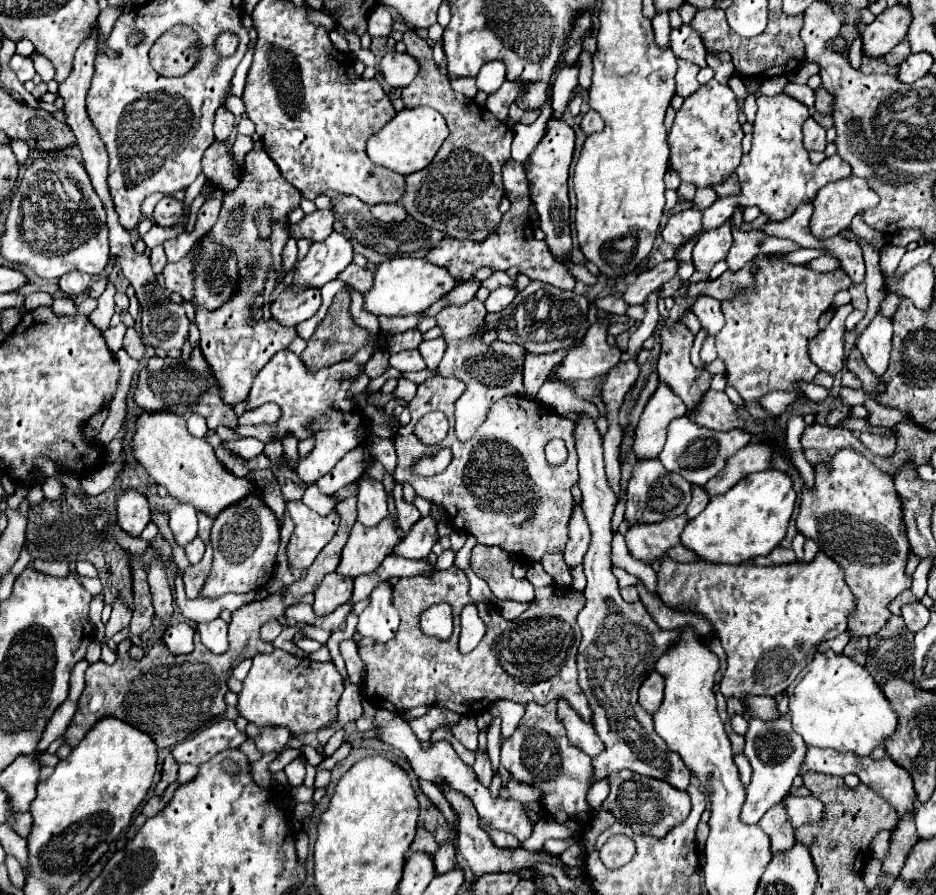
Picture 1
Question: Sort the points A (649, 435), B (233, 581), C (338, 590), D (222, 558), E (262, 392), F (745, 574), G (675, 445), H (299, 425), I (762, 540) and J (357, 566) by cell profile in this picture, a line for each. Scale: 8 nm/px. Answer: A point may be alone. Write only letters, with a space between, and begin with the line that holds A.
A
B D
C
E H
F
G
I
J

